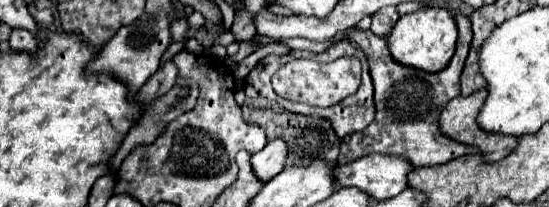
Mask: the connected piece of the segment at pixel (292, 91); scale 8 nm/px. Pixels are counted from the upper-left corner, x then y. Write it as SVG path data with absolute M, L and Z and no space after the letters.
M354 56L338 58L330 64L320 64L320 62L310 62L306 58L290 60L284 64L274 76L272 76L272 86L280 96L286 96L290 100L298 102L308 102L314 106L332 106L346 96L352 96L360 88L360 60Z

